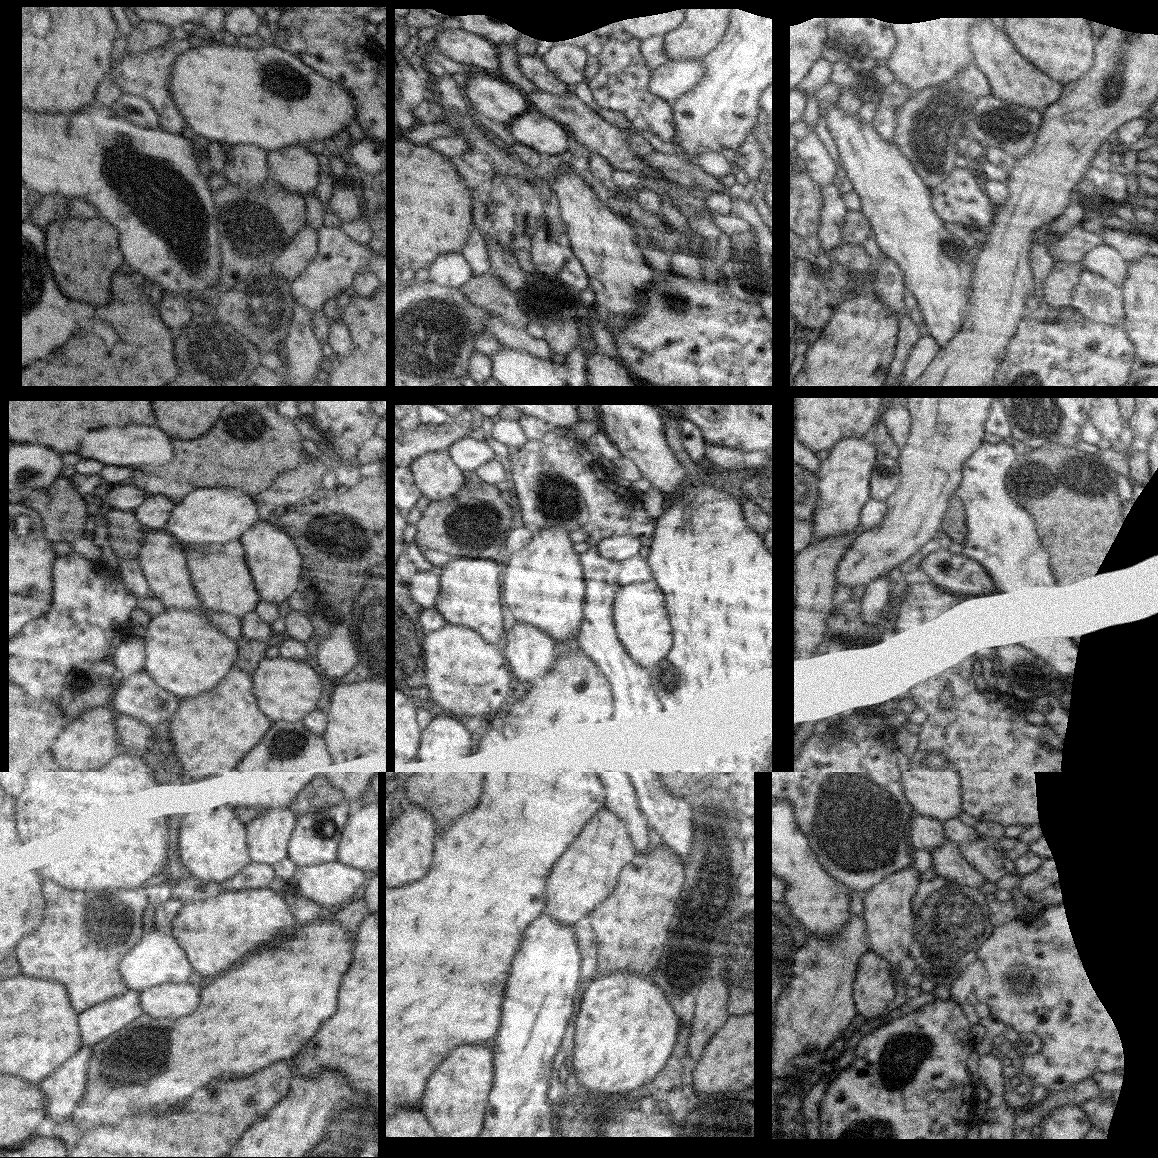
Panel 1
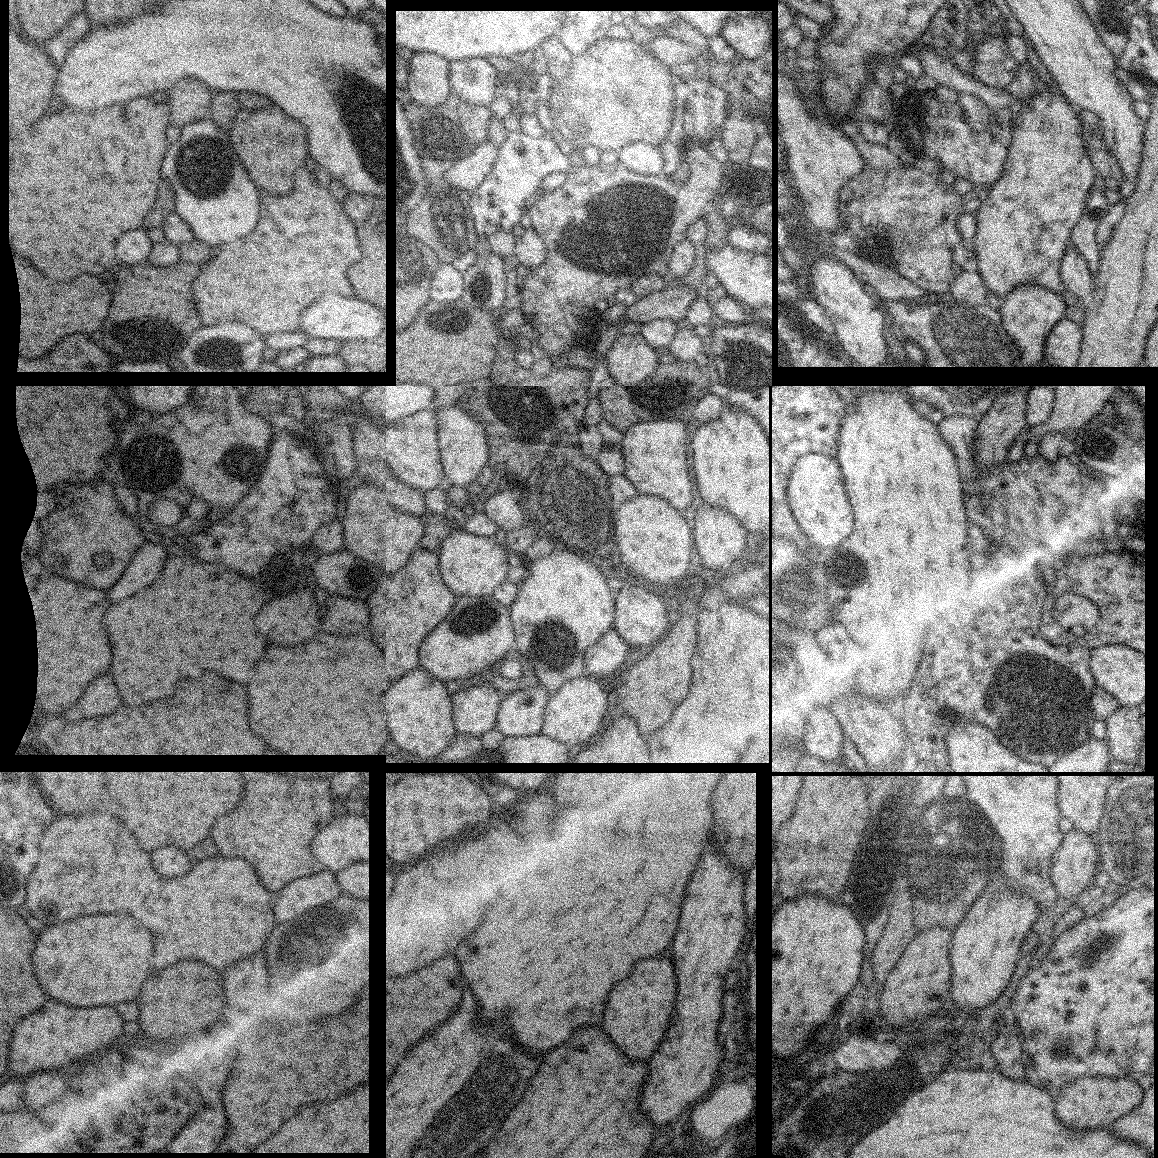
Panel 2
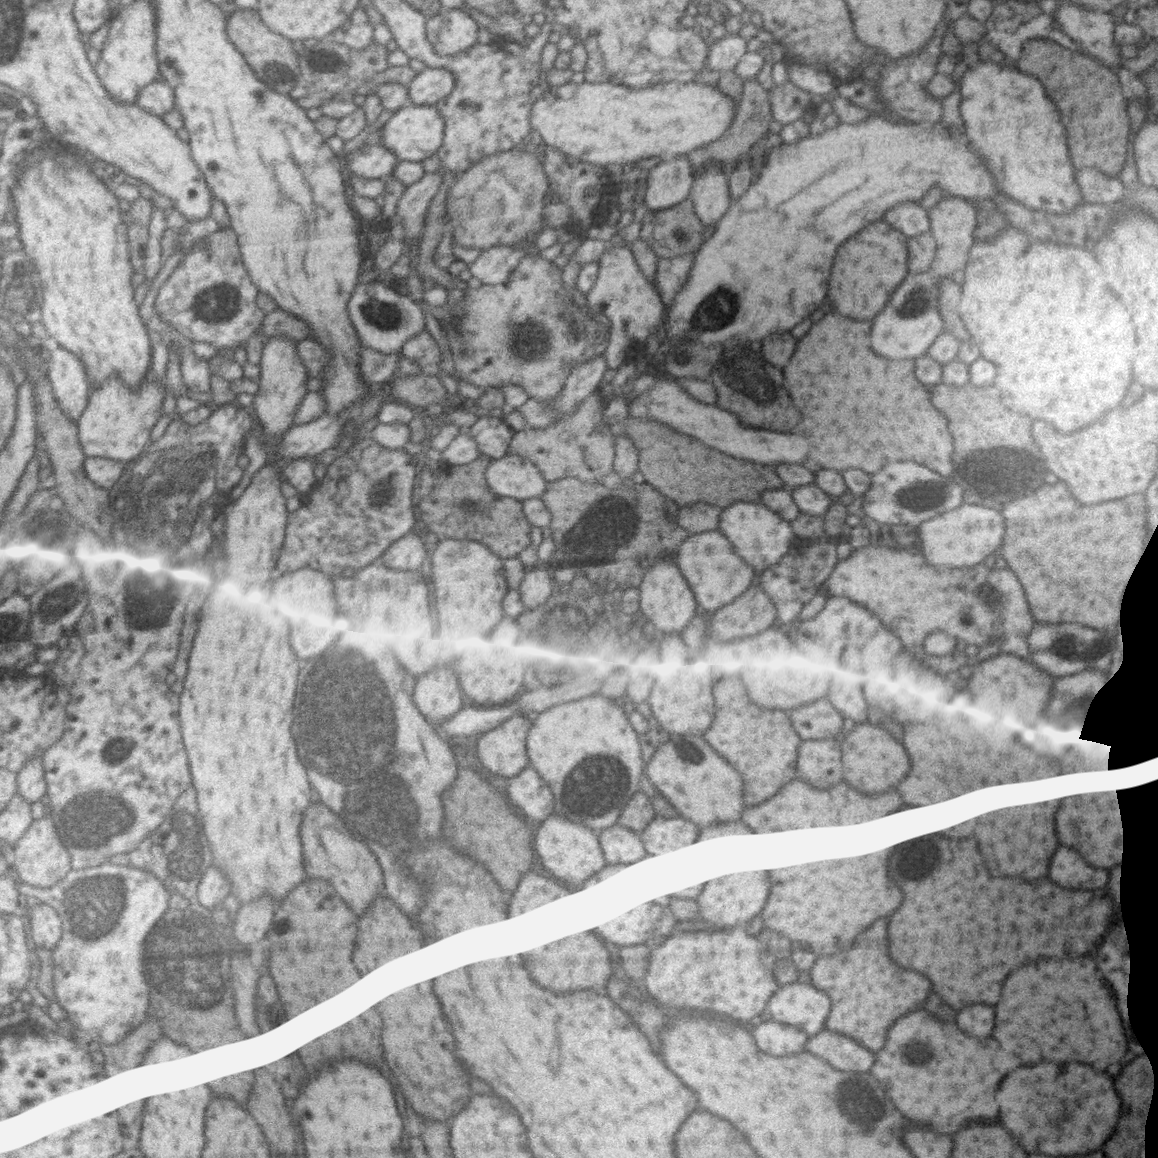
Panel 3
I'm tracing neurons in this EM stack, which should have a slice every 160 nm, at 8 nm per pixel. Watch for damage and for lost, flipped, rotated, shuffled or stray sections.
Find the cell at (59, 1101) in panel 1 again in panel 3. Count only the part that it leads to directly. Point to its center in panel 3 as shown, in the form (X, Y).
(933, 1152)

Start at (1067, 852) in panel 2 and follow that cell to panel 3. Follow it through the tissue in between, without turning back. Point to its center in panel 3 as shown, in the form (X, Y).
(46, 925)

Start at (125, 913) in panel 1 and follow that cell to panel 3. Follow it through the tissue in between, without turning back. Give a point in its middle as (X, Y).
(868, 993)

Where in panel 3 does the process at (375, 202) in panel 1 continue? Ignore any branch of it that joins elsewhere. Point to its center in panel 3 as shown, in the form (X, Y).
(499, 201)

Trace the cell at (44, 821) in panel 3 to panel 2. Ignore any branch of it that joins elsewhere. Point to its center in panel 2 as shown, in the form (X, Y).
(1082, 783)

